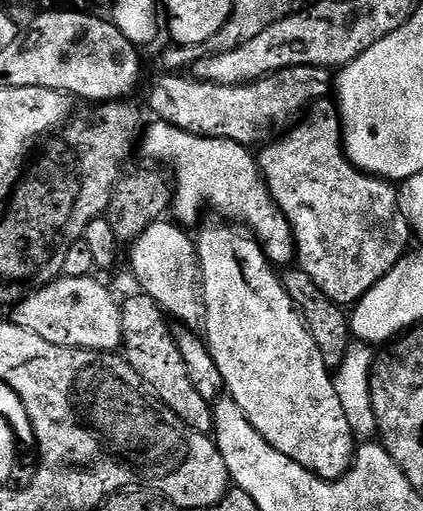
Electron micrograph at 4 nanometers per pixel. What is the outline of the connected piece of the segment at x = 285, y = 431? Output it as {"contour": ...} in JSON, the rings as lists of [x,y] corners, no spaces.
{"contour":[[[237,223],[218,224],[222,225],[210,225],[202,234],[197,234],[196,244],[198,246],[202,303],[206,307],[204,336],[206,345],[212,351],[212,359],[216,359],[216,367],[220,367],[220,375],[224,375],[226,393],[244,411],[244,415],[248,415],[248,421],[252,423],[252,427],[256,427],[256,431],[260,431],[260,435],[264,435],[264,439],[269,445],[276,447],[276,451],[288,455],[288,459],[300,463],[309,473],[314,473],[325,481],[338,481],[353,466],[356,456],[356,438],[352,427],[348,425],[348,419],[344,415],[344,407],[340,407],[340,399],[336,395],[332,371],[326,366],[324,355],[320,355],[320,347],[316,347],[316,339],[312,339],[306,320],[298,313],[294,300],[288,295],[285,287],[282,286],[281,276],[276,272],[275,266],[270,264],[266,252],[262,249],[259,241],[254,238],[254,234],[246,226]]]}

